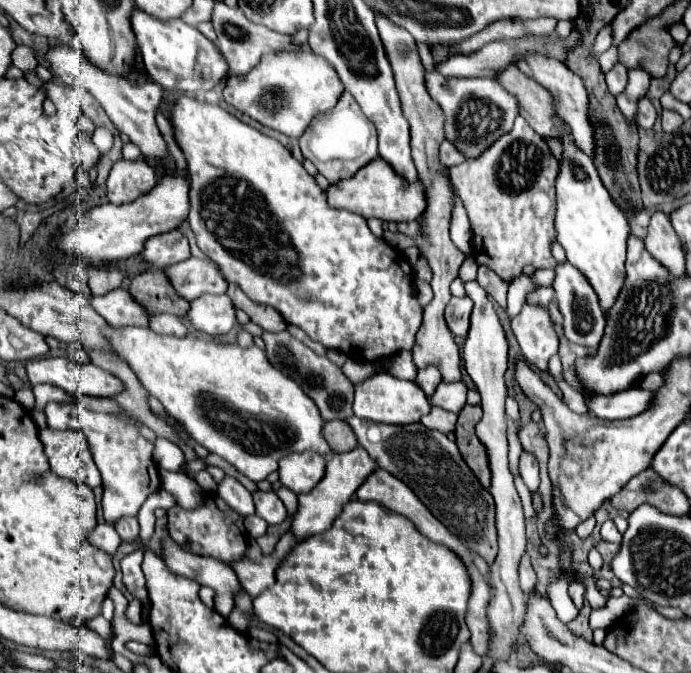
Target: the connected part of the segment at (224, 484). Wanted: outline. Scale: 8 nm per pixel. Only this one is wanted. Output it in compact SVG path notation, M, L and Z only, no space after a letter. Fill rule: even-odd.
M226 476L226 478L218 484L216 494L218 494L232 510L236 510L238 514L242 514L242 516L254 514L252 494L250 494L236 478L228 478L228 476Z

